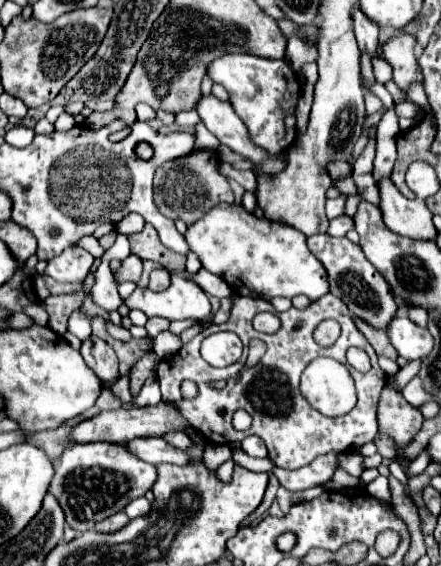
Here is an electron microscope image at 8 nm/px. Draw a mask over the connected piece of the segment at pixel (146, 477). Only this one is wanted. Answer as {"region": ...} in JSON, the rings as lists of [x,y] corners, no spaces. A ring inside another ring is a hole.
{"region":[[[81,443],[71,445],[55,465],[55,477],[49,493],[53,493],[67,517],[67,523],[83,533],[117,511],[123,511],[131,499],[145,495],[157,481],[157,469],[133,453],[123,443]]]}

